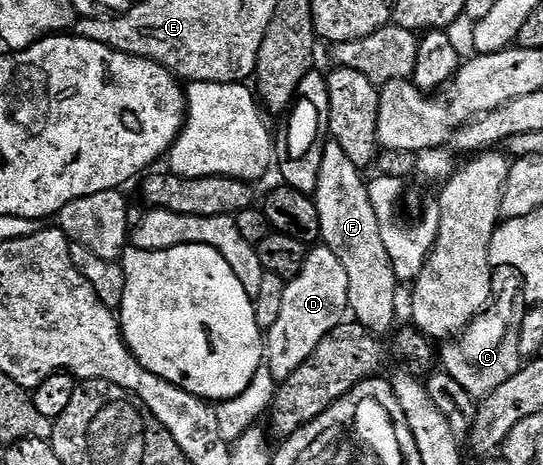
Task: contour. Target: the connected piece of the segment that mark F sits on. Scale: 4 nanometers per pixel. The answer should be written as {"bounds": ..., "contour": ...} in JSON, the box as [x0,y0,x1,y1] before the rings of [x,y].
{"bounds":[313,140,400,336],"contour":[[[333,140],[327,141],[322,150],[320,175],[313,199],[317,204],[317,215],[320,216],[321,241],[332,252],[336,252],[336,260],[344,264],[344,272],[348,272],[349,313],[356,321],[378,336],[394,326],[394,313],[398,310],[398,289],[400,283],[392,268],[392,260],[388,260],[388,248],[384,248],[384,239],[380,235],[378,219],[372,203],[370,203],[367,181],[362,180],[361,169],[345,155],[343,148]]]}

